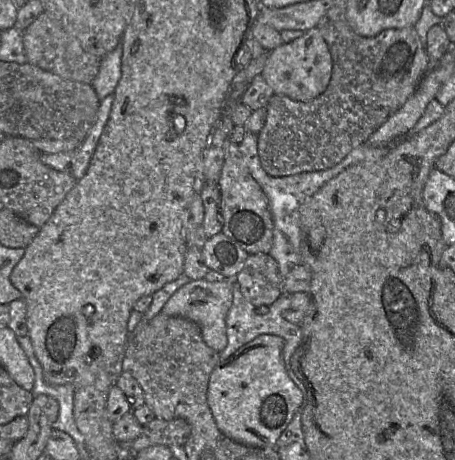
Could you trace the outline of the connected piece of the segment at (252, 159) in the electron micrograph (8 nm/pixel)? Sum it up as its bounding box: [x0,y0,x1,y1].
[238,131,387,286]

